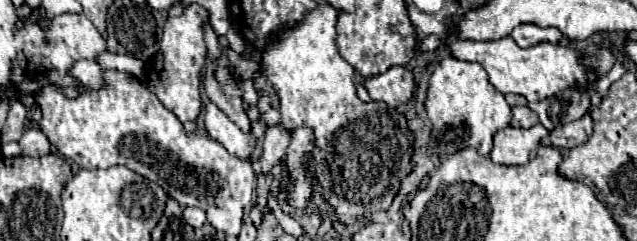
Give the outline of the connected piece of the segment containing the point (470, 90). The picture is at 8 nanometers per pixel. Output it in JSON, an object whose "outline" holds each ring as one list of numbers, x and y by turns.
{"outline":[[456,57,442,59,434,69,426,111,434,125,432,143,442,151,442,157,460,147,474,147,482,155,490,155,496,131,510,125,512,119,510,105,506,103,504,95,490,85,484,67,480,63,466,63]]}

